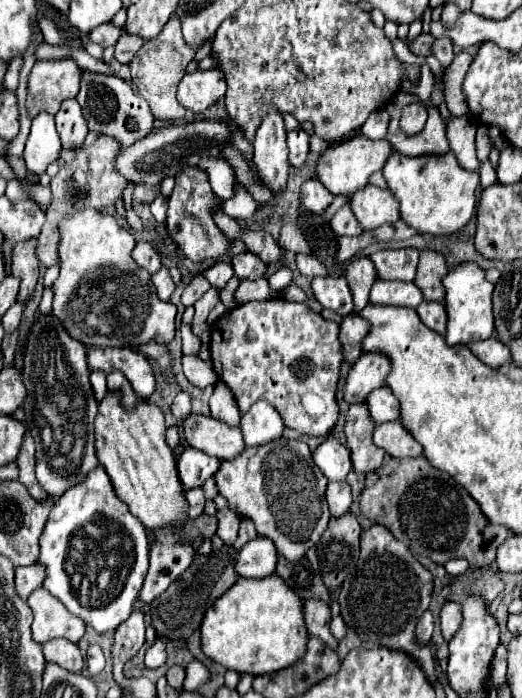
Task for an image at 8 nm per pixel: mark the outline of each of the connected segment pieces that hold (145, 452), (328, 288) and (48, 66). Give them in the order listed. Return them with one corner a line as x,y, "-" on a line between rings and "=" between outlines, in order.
108,392
98,406
98,416
94,420
98,460
106,468
118,498
128,504
130,512
138,516
148,530
186,520
184,490
164,434
164,414
154,404
142,402
132,412
126,412
120,404
120,394
=
318,276
312,280
312,292
316,300
342,316
352,314
352,294
344,276
=
70,58
38,60
28,76
28,114
30,114
30,118
36,118
40,112
56,114
60,104
66,98
76,98
76,94
80,90
80,76
82,76
82,70

